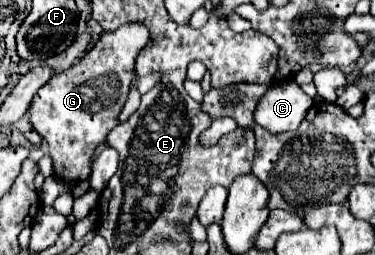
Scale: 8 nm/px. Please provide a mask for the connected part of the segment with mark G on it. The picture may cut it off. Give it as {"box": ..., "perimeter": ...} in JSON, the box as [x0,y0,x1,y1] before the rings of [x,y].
{"box":[29,24,149,184],"perimeter":[[[127,24],[113,34],[103,34],[101,40],[81,58],[79,64],[55,74],[33,98],[29,120],[35,132],[47,142],[53,160],[53,176],[65,184],[75,184],[87,178],[89,160],[95,148],[119,124],[119,112],[127,100],[135,78],[135,56],[149,40],[149,30],[143,24]]]}

